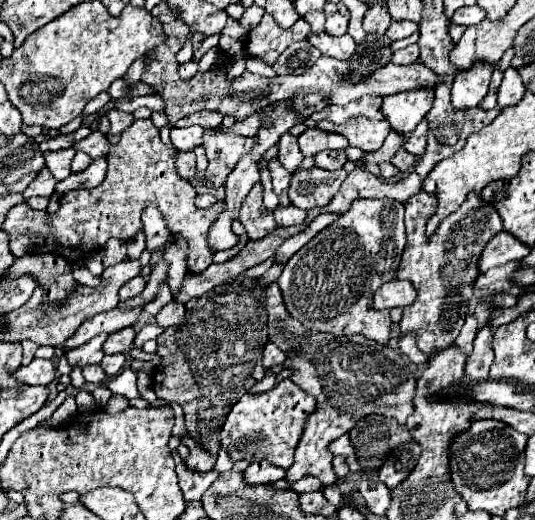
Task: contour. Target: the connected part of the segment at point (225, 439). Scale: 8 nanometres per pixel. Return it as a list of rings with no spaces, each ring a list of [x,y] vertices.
[[[289,378],[277,382],[267,392],[259,394],[245,392],[229,412],[229,428],[223,428],[219,434],[221,448],[227,450],[233,462],[267,460],[273,466],[287,470],[293,464],[293,452],[297,448],[297,440],[301,438],[301,428],[313,410],[315,410],[313,396],[305,394]]]

